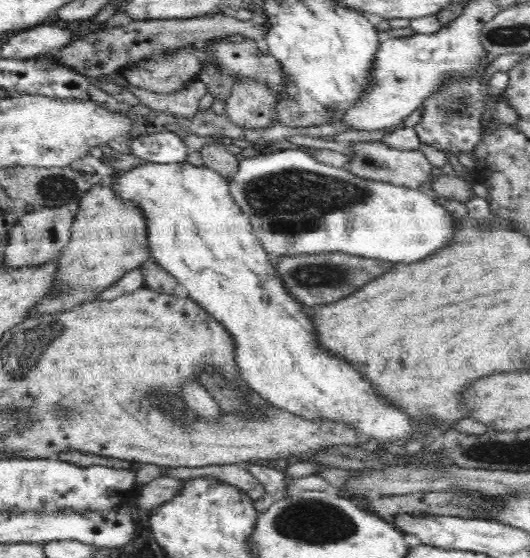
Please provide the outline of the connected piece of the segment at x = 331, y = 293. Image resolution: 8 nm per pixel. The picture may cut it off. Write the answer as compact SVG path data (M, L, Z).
M344 252L305 253L281 256L274 268L290 297L303 305L322 305L352 295L378 275L393 269L388 261L372 259Z

